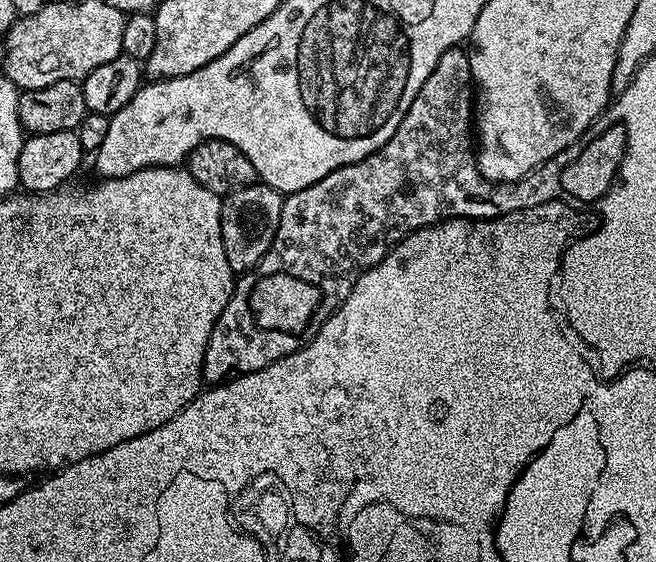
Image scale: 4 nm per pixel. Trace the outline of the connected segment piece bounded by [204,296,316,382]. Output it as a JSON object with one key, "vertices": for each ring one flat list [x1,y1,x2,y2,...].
{"vertices":[[231,296,226,302,226,310,222,310,218,322,214,322,214,330,208,339,204,355,204,380,224,382,231,376,257,372,278,362,278,358,294,354,294,350,315,336,312,332,272,332,272,300,256,300,256,296]]}

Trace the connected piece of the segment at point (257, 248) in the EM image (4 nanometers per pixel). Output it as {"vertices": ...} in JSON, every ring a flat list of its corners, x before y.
{"vertices":[[259,182,231,192,221,199,222,246,226,250,226,262,230,262,233,274,253,271,262,262,266,250,270,250,274,242,274,234,278,234,278,222,282,218,285,199,285,193]]}

